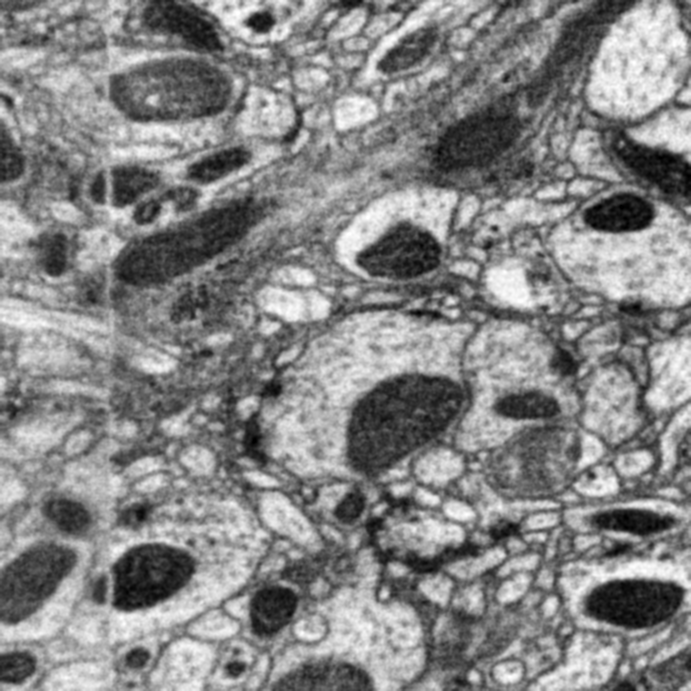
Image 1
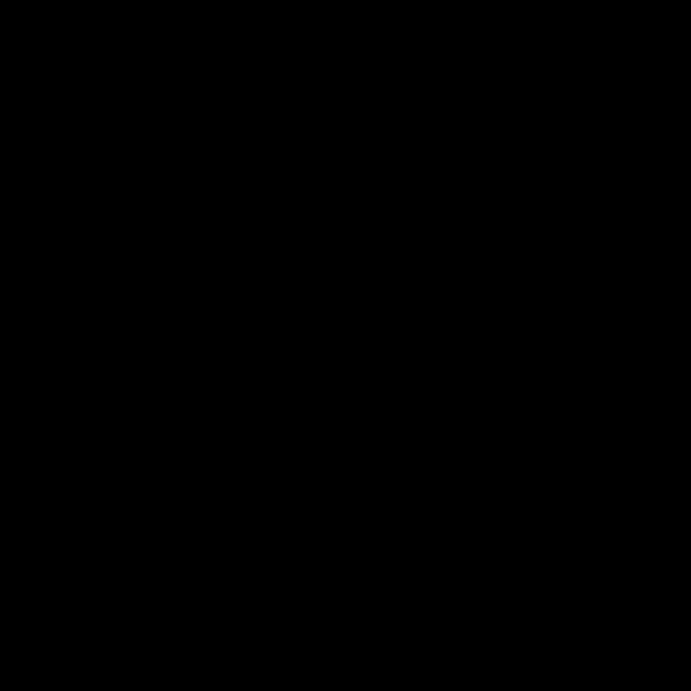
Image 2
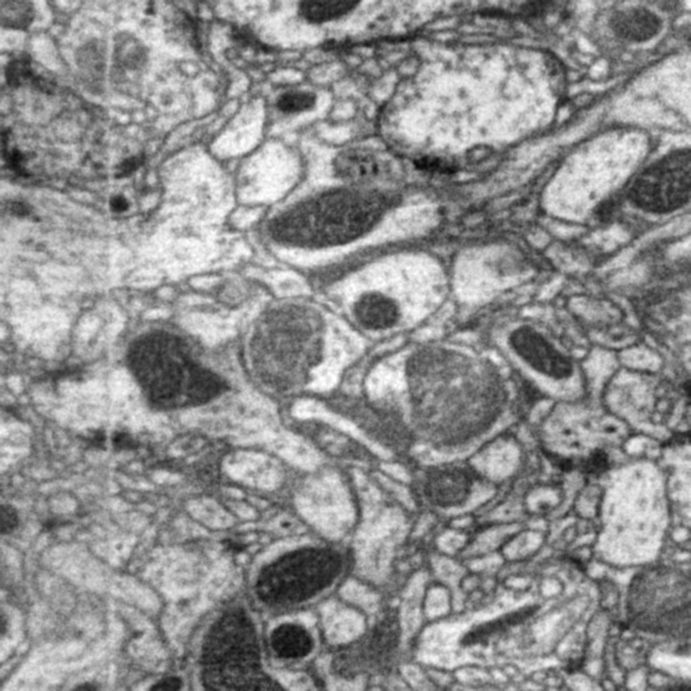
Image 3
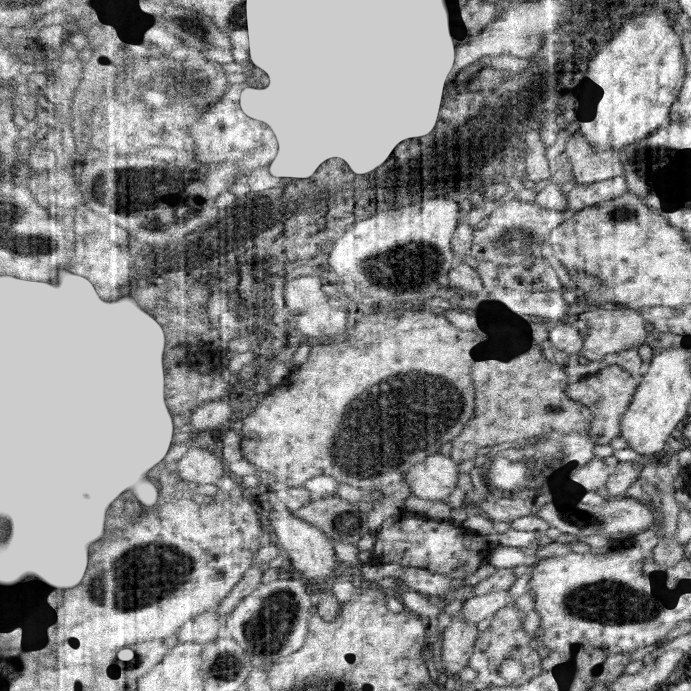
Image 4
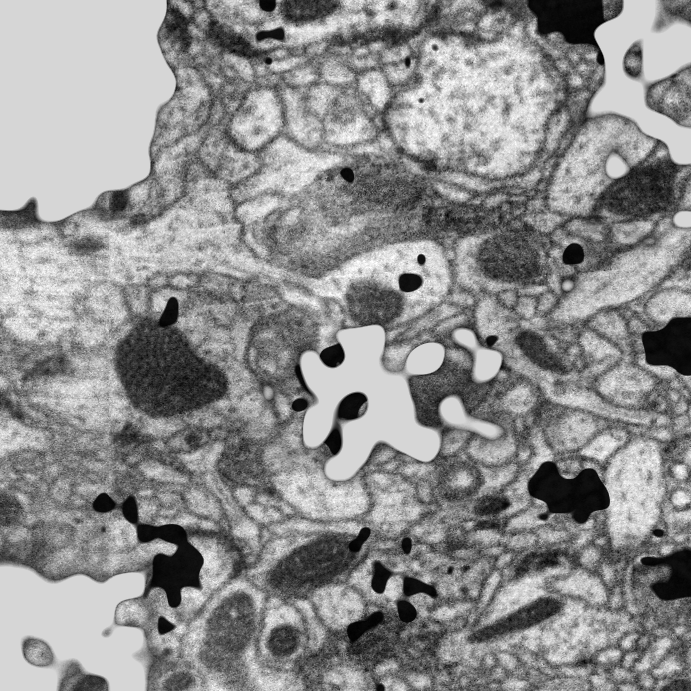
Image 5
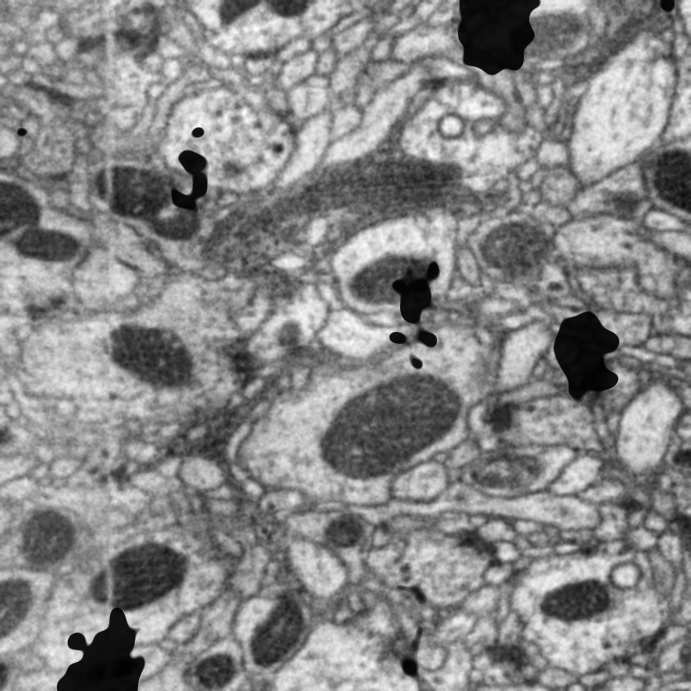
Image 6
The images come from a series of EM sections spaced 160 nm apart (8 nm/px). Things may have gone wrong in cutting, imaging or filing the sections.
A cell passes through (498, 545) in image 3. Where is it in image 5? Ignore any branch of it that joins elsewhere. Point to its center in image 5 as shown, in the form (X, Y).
(532, 520)

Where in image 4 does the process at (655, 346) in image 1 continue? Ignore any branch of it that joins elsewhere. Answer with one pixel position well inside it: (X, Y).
(661, 405)

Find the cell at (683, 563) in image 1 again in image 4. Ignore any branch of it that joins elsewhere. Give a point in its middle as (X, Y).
(620, 599)

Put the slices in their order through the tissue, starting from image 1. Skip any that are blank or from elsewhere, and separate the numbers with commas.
1, 4, 6, 5, 3

